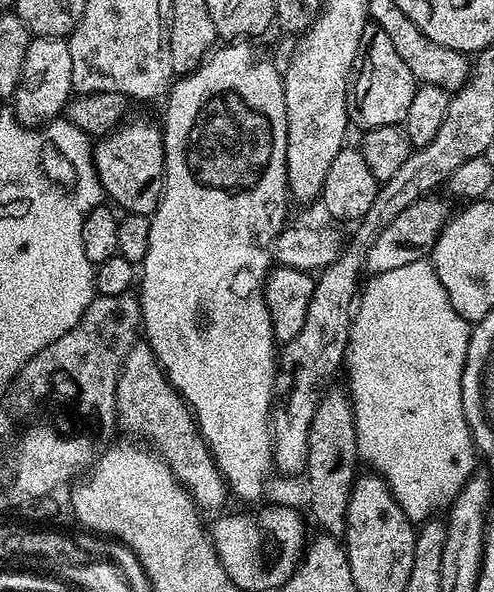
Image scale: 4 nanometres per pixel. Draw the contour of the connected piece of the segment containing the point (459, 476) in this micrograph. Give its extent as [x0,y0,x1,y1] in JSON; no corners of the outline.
[346,257,478,521]

